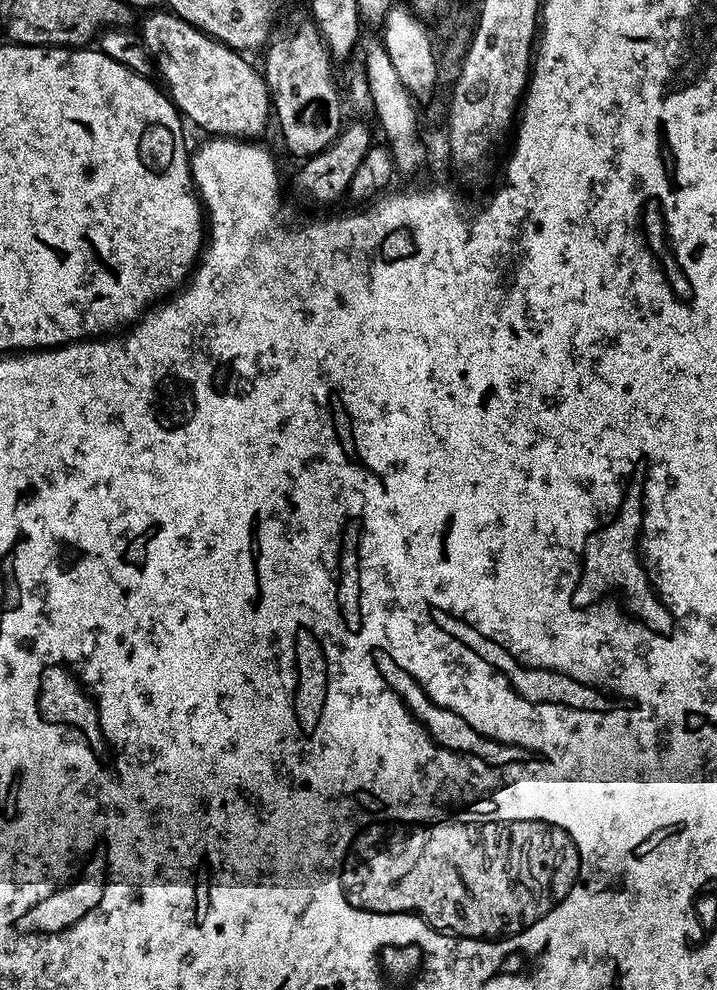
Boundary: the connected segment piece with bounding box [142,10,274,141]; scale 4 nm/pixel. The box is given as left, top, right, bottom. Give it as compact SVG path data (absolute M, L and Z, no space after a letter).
M152 10L147 13L142 27L144 44L148 47L151 59L160 67L160 76L164 79L163 87L176 111L189 125L197 124L202 131L216 138L235 138L237 140L255 141L260 138L273 119L272 93L264 81L261 69L248 60L243 60L235 48L227 48L220 40L215 40L205 32L200 32L193 24L178 18L171 10Z

